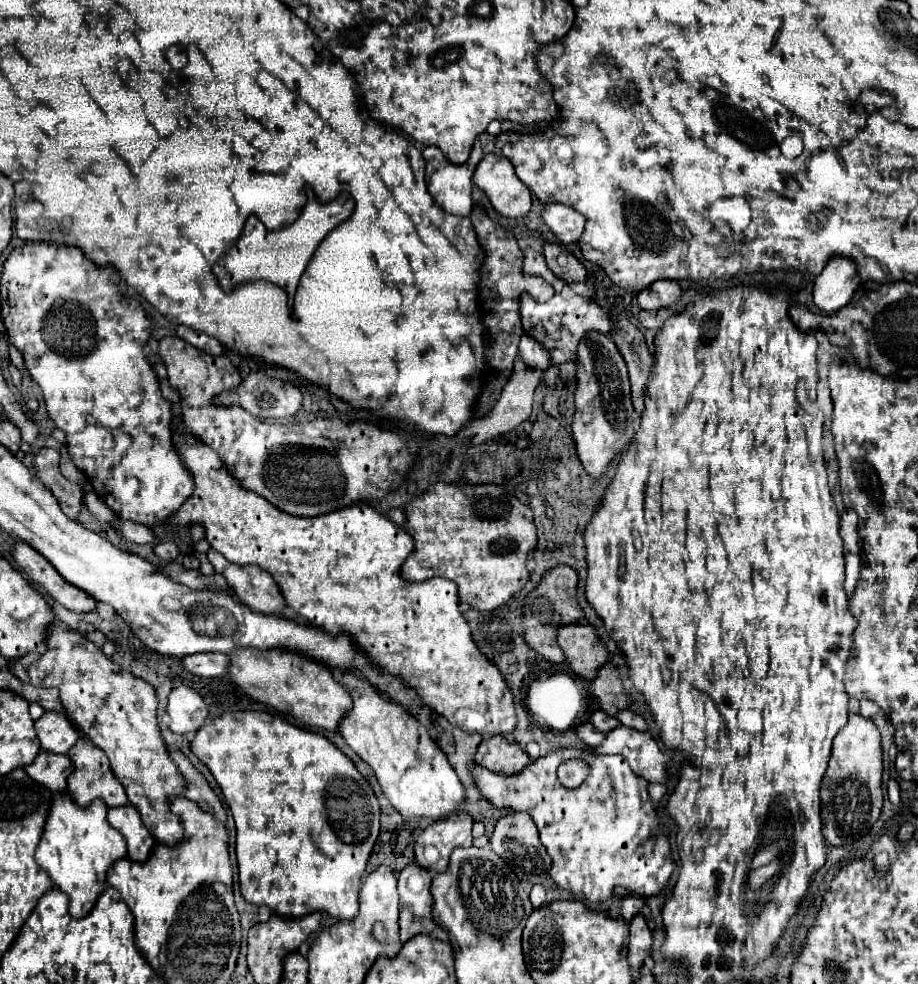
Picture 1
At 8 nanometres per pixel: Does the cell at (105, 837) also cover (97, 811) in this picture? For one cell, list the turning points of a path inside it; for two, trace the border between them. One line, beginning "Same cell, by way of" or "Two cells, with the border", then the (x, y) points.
Same cell, by way of (99, 825)

